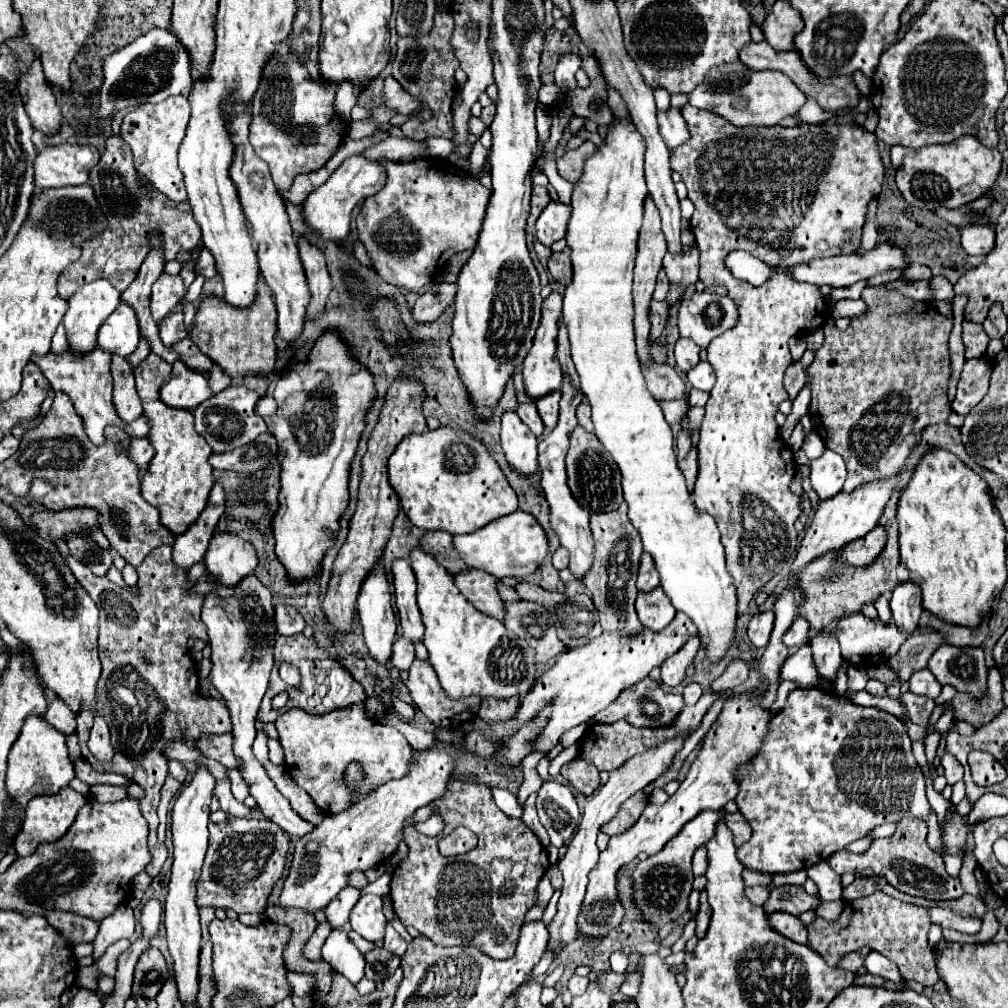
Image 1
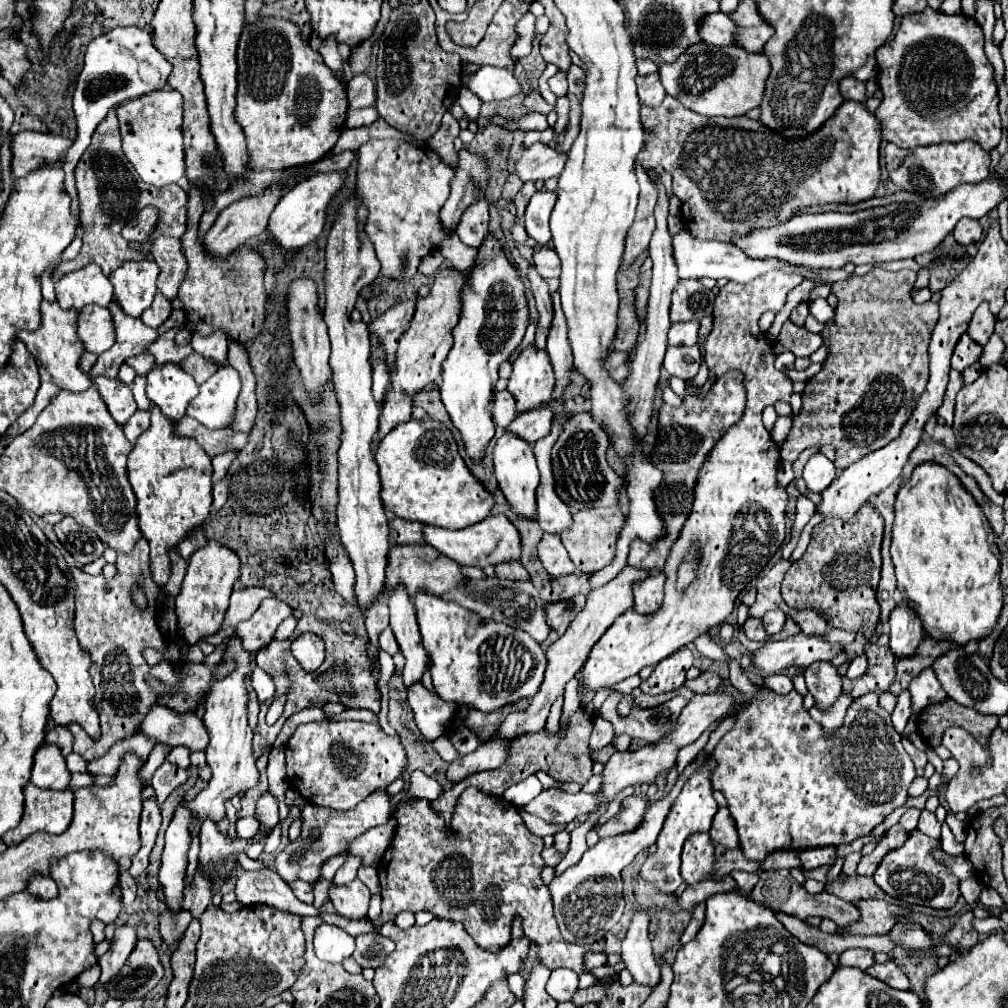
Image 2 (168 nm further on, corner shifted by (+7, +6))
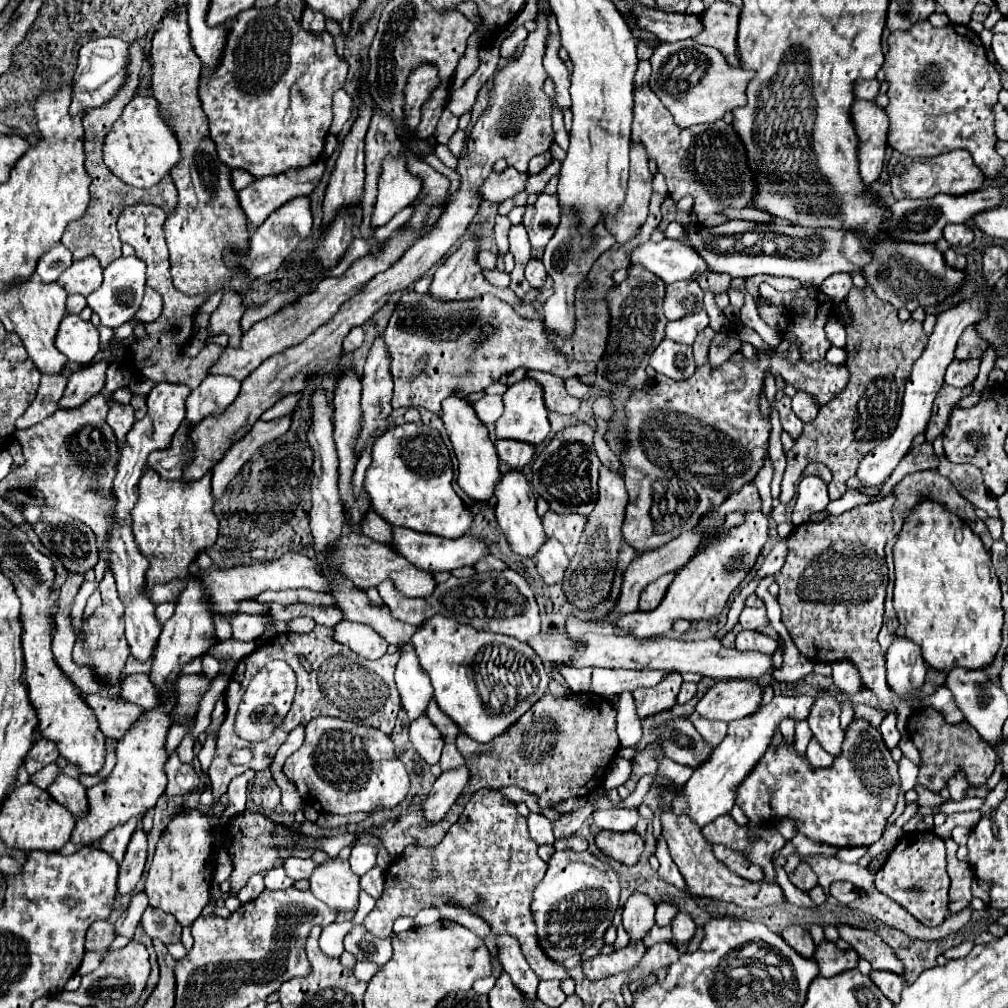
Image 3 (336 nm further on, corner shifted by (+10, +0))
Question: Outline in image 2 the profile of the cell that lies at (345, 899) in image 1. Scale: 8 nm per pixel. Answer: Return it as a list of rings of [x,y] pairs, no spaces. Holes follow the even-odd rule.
[[[350,855],[348,861],[346,861],[338,871],[336,871],[332,883],[334,883],[334,885],[348,885],[350,881],[356,879],[356,871],[358,871],[358,867],[360,867],[360,859]]]

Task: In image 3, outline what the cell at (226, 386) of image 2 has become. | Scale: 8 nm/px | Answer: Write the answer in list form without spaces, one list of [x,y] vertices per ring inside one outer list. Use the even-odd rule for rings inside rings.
[[[207,375],[187,399],[187,421],[197,423],[207,415],[217,415],[239,395],[241,383],[229,375]]]

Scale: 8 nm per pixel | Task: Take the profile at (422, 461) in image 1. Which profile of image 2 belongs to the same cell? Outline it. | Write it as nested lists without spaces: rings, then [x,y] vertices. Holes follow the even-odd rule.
[[[408,421],[384,437],[376,449],[382,481],[382,503],[400,519],[444,529],[464,529],[486,519],[496,505],[494,495],[478,481],[458,453],[452,431],[440,421]]]

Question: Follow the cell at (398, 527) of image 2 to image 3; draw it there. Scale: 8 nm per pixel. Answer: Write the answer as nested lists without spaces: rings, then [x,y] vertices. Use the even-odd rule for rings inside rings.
[[[367,509],[367,513],[361,519],[361,533],[371,537],[373,541],[385,543],[391,539],[391,525],[385,523],[385,519],[381,519],[379,515],[375,515],[375,511]]]

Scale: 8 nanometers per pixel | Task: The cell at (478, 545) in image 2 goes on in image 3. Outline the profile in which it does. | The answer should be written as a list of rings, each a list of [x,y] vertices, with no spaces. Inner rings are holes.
[[[393,527],[391,547],[399,555],[403,555],[405,559],[409,559],[409,563],[413,563],[421,571],[429,571],[429,573],[435,573],[435,571],[453,571],[457,567],[475,565],[481,557],[485,557],[489,553],[487,543],[483,539],[479,539],[479,537],[473,537],[473,535],[463,535],[463,537],[459,537],[455,541],[455,539],[425,535],[425,533],[419,533],[419,531],[405,529],[405,527]]]

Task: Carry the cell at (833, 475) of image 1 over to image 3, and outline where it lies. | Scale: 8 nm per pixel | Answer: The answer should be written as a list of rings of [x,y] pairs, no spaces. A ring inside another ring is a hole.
[[[813,475],[803,477],[803,481],[799,483],[797,489],[797,503],[793,509],[793,525],[801,525],[809,521],[811,513],[823,511],[829,503],[829,495],[827,495],[827,485]]]

